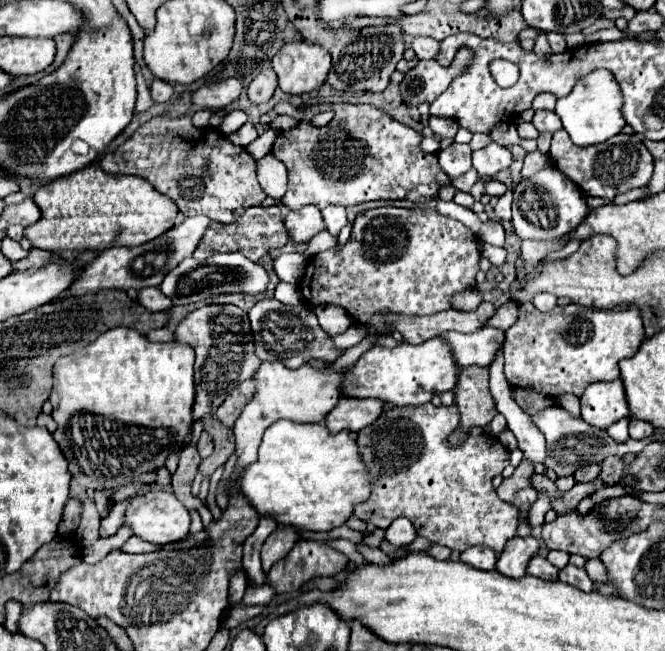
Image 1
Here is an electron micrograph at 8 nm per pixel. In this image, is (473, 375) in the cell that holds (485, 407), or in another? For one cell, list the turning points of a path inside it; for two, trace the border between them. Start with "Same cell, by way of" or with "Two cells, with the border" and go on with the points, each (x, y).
Same cell, by way of (485, 391)

